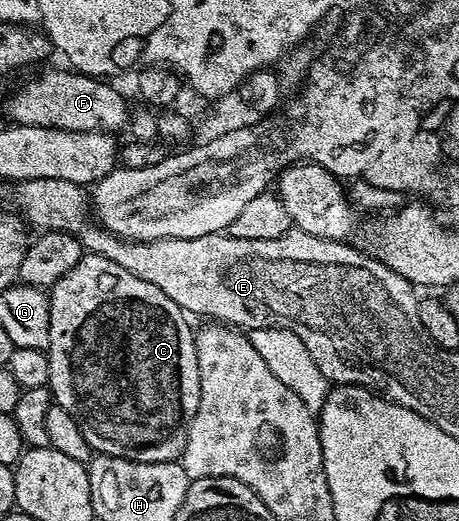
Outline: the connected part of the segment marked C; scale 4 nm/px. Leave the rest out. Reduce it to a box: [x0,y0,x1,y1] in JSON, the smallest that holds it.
[47,253,201,461]

